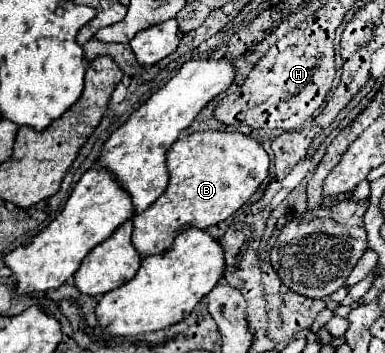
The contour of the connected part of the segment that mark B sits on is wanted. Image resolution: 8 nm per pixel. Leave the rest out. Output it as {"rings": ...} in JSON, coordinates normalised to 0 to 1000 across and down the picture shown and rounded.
{"rings":[[[512,371],[460,394],[434,428],[439,524],[429,547],[387,592],[345,615],[345,700],[366,728],[423,717],[486,637],[538,649],[584,626],[647,569],[694,501],[694,479],[699,439],[662,394],[631,377]]]}

